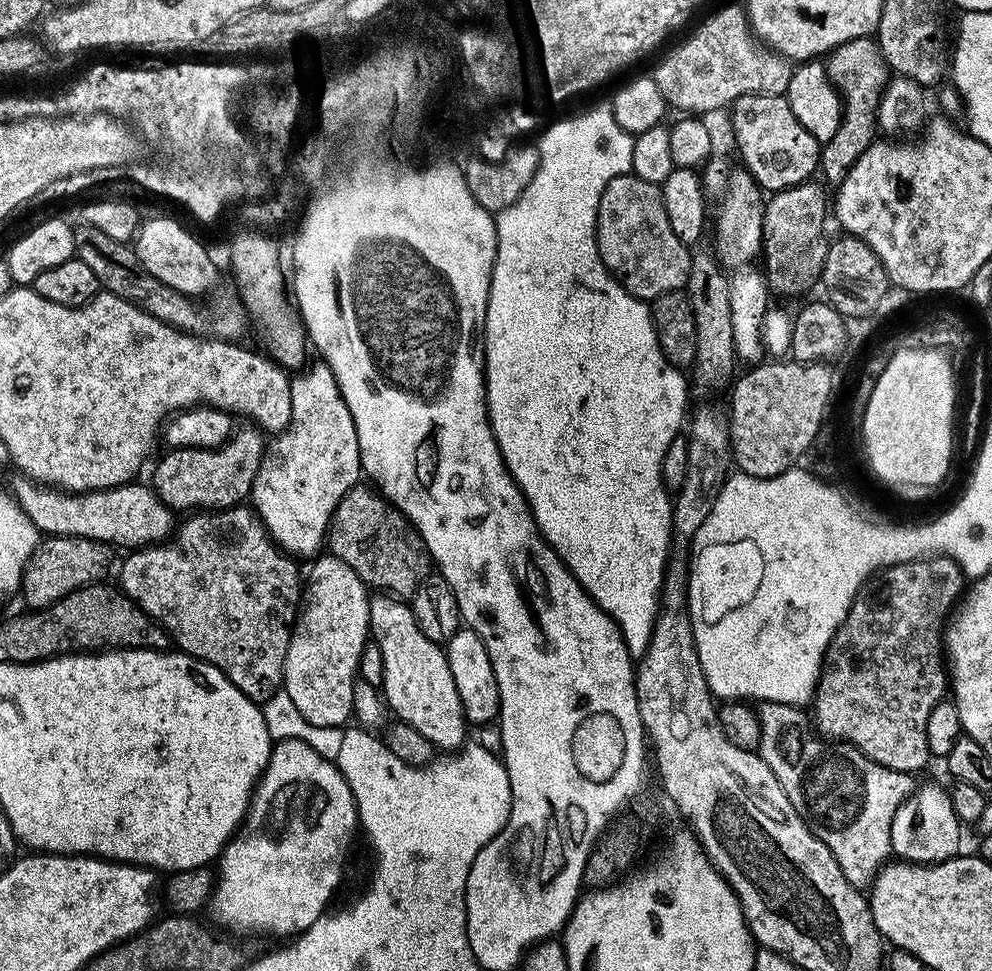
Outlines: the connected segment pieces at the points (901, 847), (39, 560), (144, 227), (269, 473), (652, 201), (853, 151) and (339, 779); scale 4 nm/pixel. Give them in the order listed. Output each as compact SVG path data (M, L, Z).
M922 784L895 812L891 823L893 853L909 863L940 863L951 860L960 851L962 824L951 806L947 789L934 784Z
M48 536L37 543L32 556L24 564L24 576L20 579L19 591L24 592L24 600L29 609L46 610L54 602L69 596L75 588L85 588L88 584L103 581L112 564L113 549L99 540L88 540L84 536Z
M152 216L147 220L148 217L137 227L134 237L134 251L142 266L146 266L154 278L182 294L193 298L207 297L217 287L216 264L207 246L172 216Z
M323 362L315 363L309 363L291 377L292 420L283 432L267 441L250 497L251 507L272 539L293 558L315 557L325 547L328 528L338 502L342 502L344 495L362 480L358 430L354 426L354 418L340 396L340 386L330 366Z
M629 174L614 178L602 190L596 219L598 254L608 271L637 300L651 302L662 294L679 292L690 278L693 253L683 244L666 218L660 185Z
M863 36L850 39L833 48L824 62L827 77L834 85L843 102L843 116L834 138L823 143L820 151L821 175L839 185L854 164L875 141L878 134L877 114L882 95L890 81L890 69L877 41L873 37Z
M282 740L279 741L273 747L272 753L270 754L270 758L268 759L268 764L265 766L264 771L261 772L259 780L256 782L256 787L252 793L252 801L248 804L248 812L244 815L244 823L240 825L236 830L236 835L232 837L231 840L228 841L227 846L224 847L223 852L220 853L218 857L218 865L220 864L220 868L218 867L218 879L216 882L216 887L212 890L212 897L210 899L210 909L212 908L212 912L216 915L215 923L219 925L221 929L227 930L232 934L240 934L236 932L265 932L268 936L289 936L288 938L295 937L297 934L304 932L310 927L314 921L317 920L322 915L325 915L328 903L332 900L332 895L336 892L336 887L340 884L340 871L344 868L344 859L348 856L348 847L352 844L352 835L358 832L358 819L357 819L357 808L355 798L352 796L352 791L350 790L350 786L346 782L346 778L342 775L339 768L336 767L333 761L327 760L326 758L322 758L322 754L318 754L308 745L304 740Z

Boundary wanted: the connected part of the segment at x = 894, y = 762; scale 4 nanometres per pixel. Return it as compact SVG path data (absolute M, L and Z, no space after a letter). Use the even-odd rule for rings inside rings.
M926 556L923 560L911 560L883 569L875 583L852 601L846 618L836 627L828 654L824 657L820 680L811 697L810 716L821 737L852 744L862 754L890 770L919 774L930 761L926 746L926 722L930 719L930 710L934 710L934 706L946 696L942 633L954 605L965 591L966 577L950 557Z

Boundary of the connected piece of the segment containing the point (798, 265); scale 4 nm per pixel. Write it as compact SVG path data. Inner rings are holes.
M805 182L790 186L781 192L773 192L764 204L764 242L762 245L762 271L768 287L780 296L800 296L821 283L824 274L824 263L828 253L829 237L824 237L824 219L830 216L830 200L824 197L822 189L816 182Z

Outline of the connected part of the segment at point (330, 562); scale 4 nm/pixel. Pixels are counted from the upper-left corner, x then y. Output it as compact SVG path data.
M332 553L319 555L312 563L291 632L282 688L298 712L314 726L343 727L353 715L353 685L371 635L371 595L354 568Z

